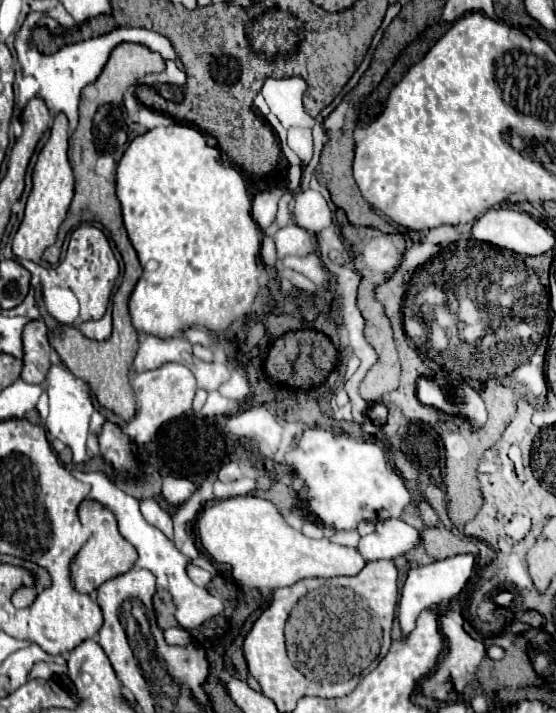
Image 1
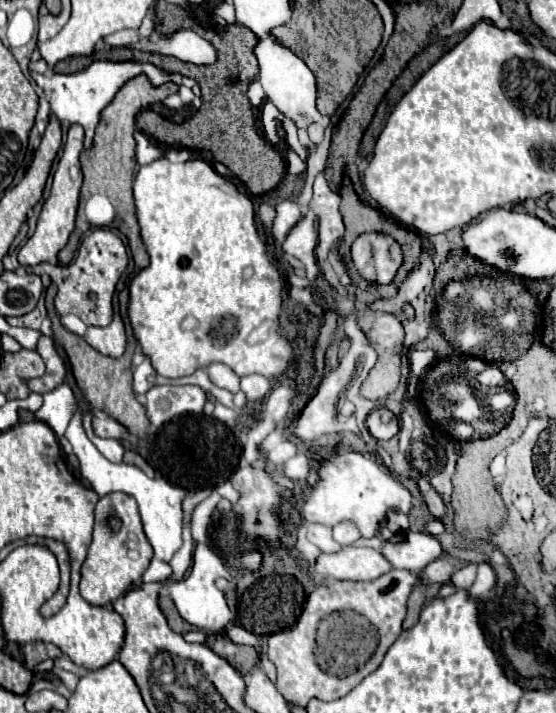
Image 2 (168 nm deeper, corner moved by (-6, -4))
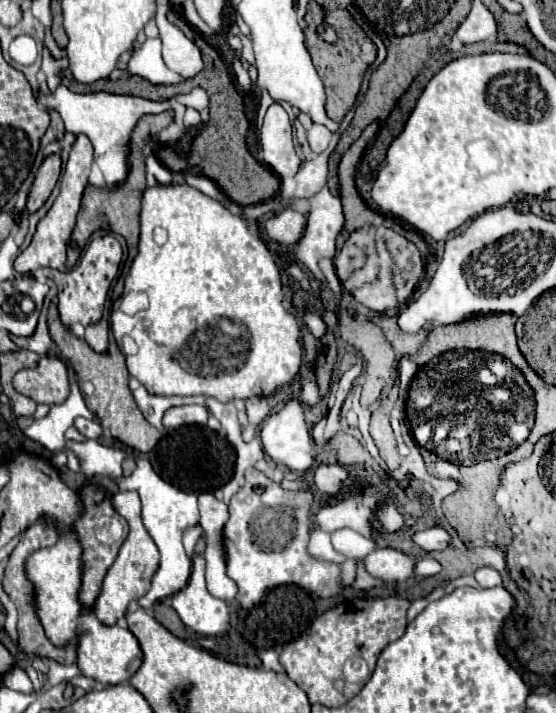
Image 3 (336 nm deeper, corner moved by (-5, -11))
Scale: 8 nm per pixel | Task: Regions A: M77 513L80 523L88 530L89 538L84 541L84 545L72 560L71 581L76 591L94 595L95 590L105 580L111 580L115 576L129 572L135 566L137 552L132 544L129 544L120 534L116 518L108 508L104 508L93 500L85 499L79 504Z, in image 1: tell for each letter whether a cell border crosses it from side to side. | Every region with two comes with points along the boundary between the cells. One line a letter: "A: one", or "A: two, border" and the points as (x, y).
A: one

